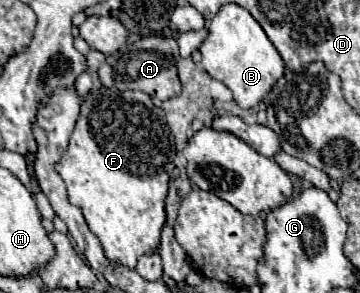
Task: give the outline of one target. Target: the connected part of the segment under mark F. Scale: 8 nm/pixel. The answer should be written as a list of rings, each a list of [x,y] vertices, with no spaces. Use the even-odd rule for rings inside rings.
[[[94,86],[82,102],[82,110],[74,132],[70,134],[70,144],[56,164],[56,172],[66,184],[70,204],[78,206],[90,226],[98,236],[108,260],[136,268],[136,258],[146,252],[154,252],[160,244],[160,232],[166,222],[164,198],[168,192],[168,172],[166,166],[172,162],[174,142],[170,128],[166,124],[162,108],[154,106],[152,98],[140,90],[120,92],[118,88]]]

